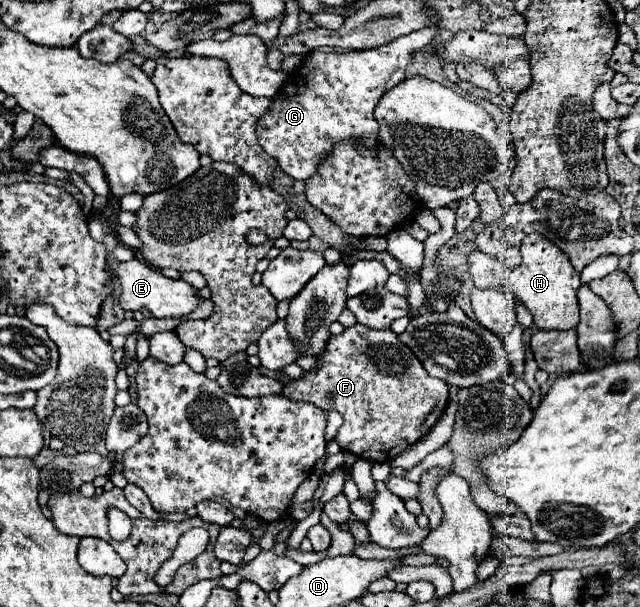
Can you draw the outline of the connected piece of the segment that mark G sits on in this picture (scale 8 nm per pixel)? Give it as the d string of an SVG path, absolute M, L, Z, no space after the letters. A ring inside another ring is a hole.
M429 25L429 27L423 27L421 31L413 31L409 35L403 35L399 39L387 43L387 45L367 49L367 51L341 51L341 53L337 53L337 51L331 51L331 53L309 51L305 55L303 63L287 75L279 93L273 97L273 105L259 119L257 137L259 137L261 147L273 159L277 159L283 173L287 173L293 179L305 181L317 171L317 163L321 161L321 157L325 153L329 153L329 149L335 145L335 141L365 137L369 143L377 143L379 125L373 117L375 105L379 103L379 99L383 97L385 91L393 89L397 83L401 83L405 79L405 67L409 65L411 55L417 49L431 45L435 35L437 35L437 27Z

